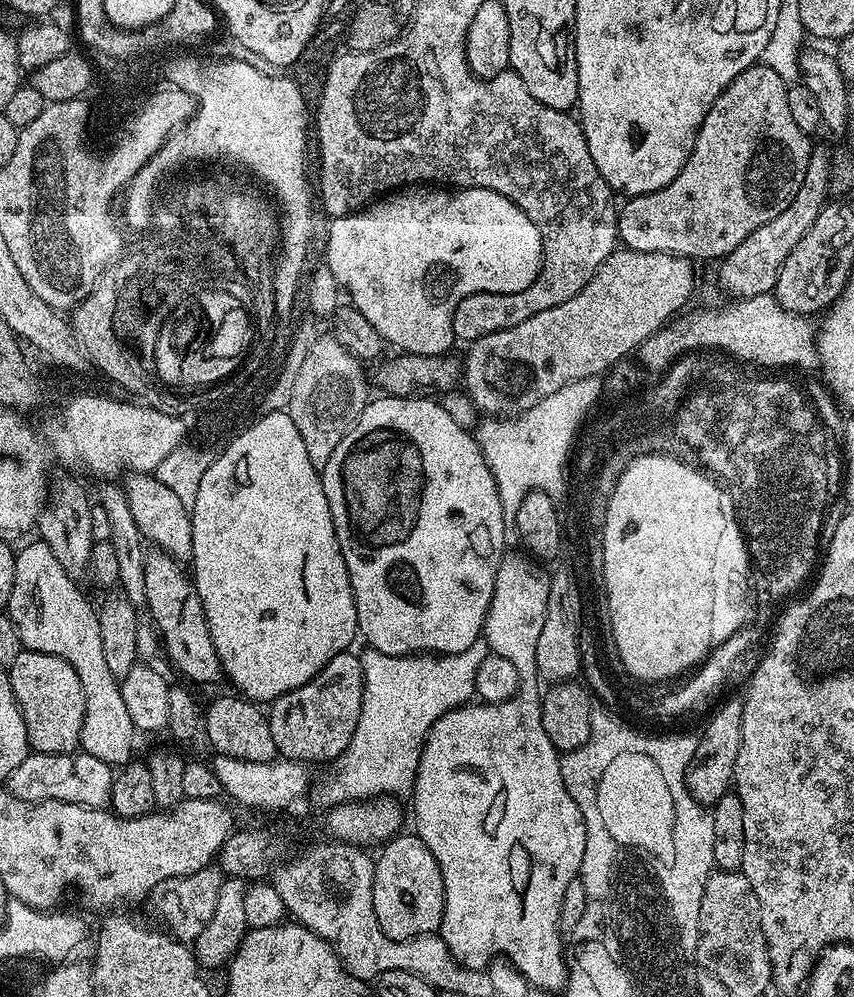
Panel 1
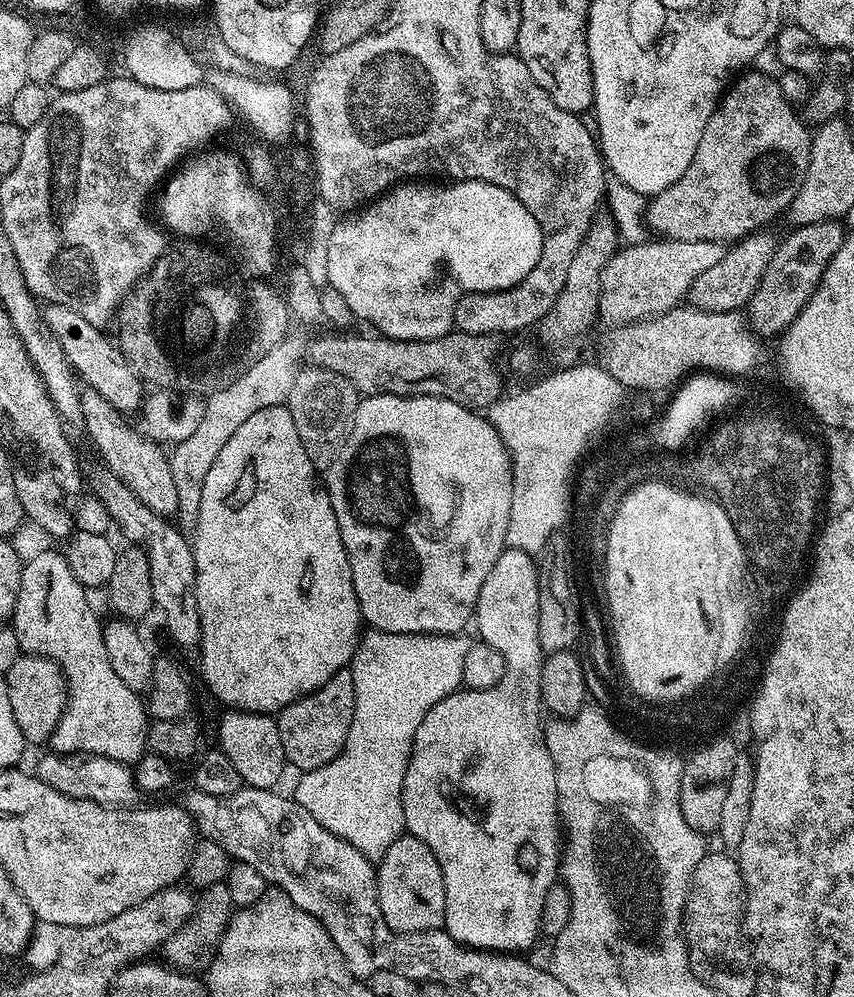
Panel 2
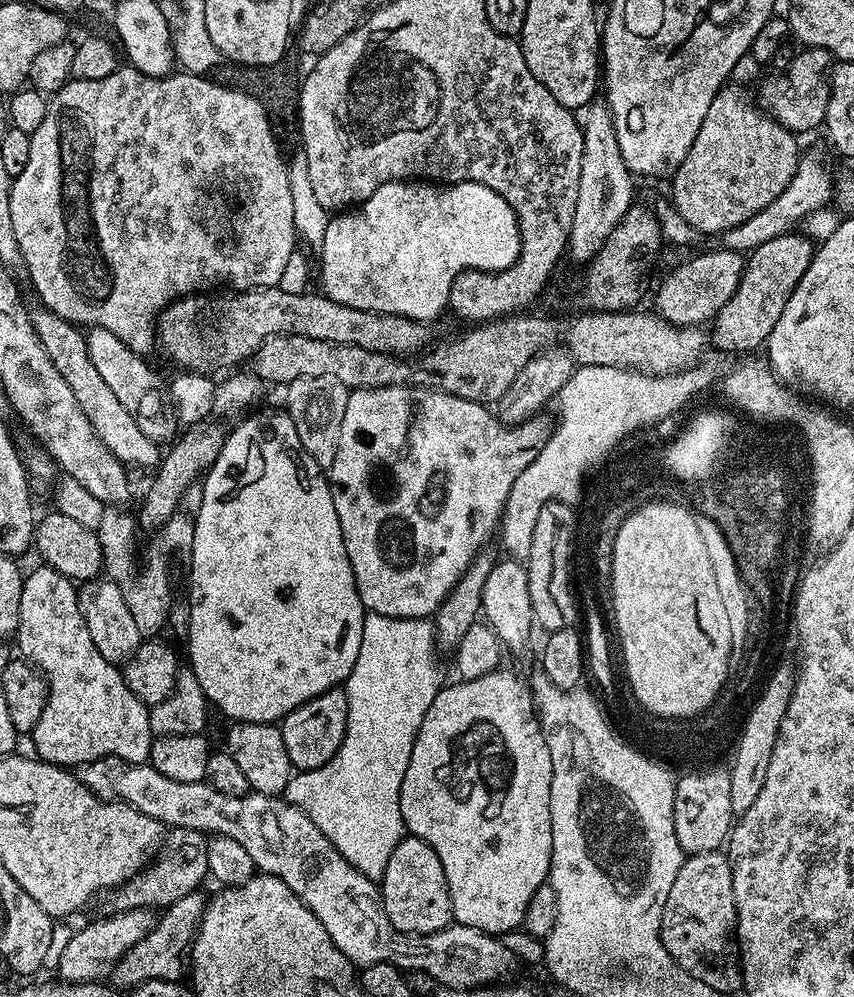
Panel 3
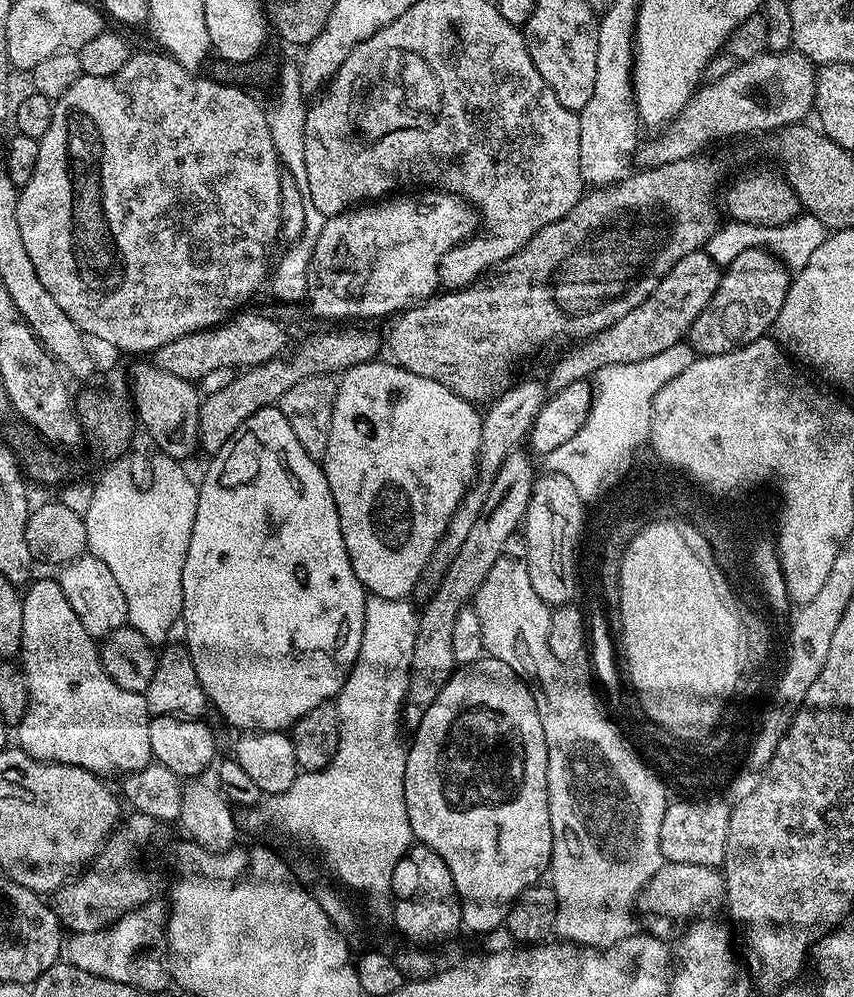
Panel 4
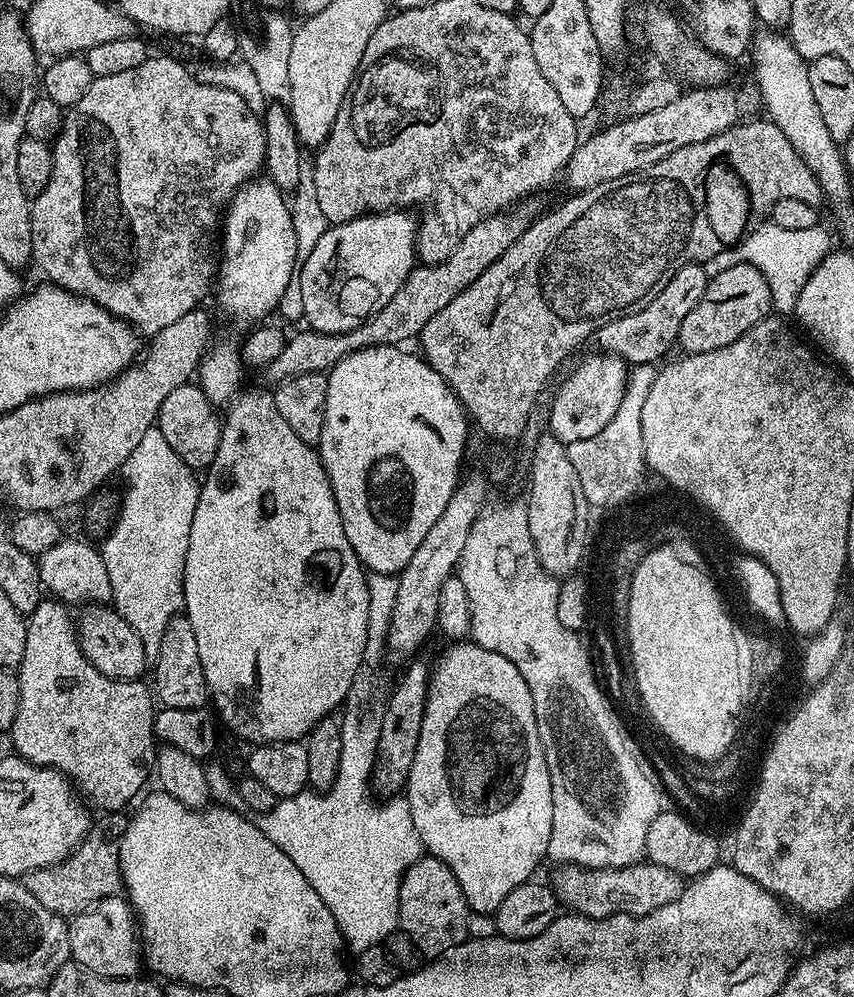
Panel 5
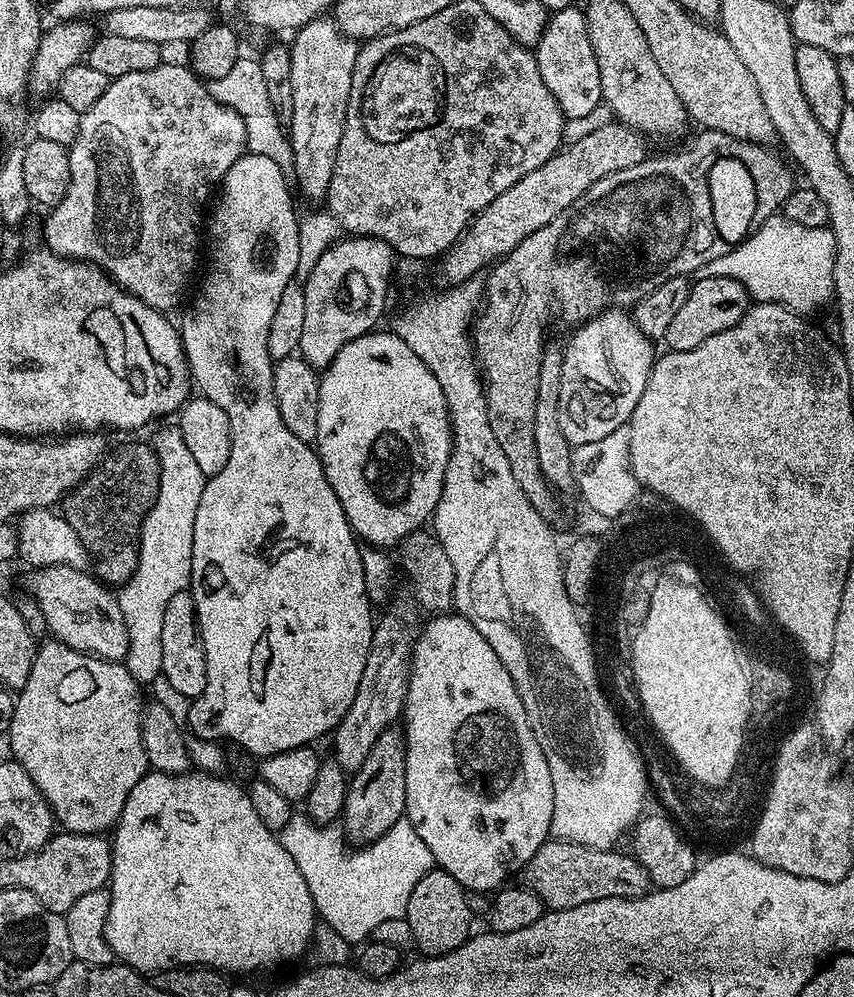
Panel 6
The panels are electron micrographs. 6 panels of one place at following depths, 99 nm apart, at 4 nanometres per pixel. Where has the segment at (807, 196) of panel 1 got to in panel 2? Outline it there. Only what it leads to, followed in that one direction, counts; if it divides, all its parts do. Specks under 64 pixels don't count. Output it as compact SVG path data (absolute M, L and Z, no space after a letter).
M768 230L753 232L743 240L735 241L725 251L722 262L717 262L710 266L710 270L698 274L687 295L691 307L711 312L734 312L743 309L762 282L762 274L766 274L766 266L770 266L770 258L774 258L777 243L777 237L772 237Z

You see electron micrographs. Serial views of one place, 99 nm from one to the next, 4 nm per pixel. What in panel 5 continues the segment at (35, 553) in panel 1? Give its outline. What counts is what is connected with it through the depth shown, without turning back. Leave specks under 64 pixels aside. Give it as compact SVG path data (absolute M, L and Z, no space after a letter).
M45 598L40 601L38 610L26 618L26 654L22 654L18 669L22 698L18 702L18 718L14 718L10 729L12 744L16 747L13 749L15 755L36 767L55 768L67 776L93 809L101 808L99 811L104 814L119 812L145 791L144 783L148 776L150 780L154 768L157 754L157 749L152 748L154 696L149 685L147 688L140 680L112 680L94 670L80 649L74 616L67 611L71 612L61 601Z

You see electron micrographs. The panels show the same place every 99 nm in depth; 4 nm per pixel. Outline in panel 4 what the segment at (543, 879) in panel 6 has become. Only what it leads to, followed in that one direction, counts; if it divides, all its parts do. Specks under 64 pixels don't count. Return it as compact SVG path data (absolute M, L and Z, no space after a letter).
M665 862L656 871L654 878L646 882L646 886L636 898L635 911L649 924L651 935L671 937L676 927L687 925L693 918L699 917L707 904L721 899L724 890L724 877L717 869L710 866L694 866L690 862Z

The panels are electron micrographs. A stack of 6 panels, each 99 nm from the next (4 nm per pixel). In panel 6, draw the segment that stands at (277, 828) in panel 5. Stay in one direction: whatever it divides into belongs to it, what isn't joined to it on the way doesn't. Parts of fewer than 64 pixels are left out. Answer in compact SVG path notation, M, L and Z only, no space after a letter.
M296 814L284 828L282 843L286 854L302 870L302 878L306 878L319 919L342 934L352 946L367 941L375 928L391 920L403 921L414 886L434 867L430 846L418 838L418 830L407 818L394 822L374 843L353 850L344 848L346 840L339 827L317 827L307 815Z

